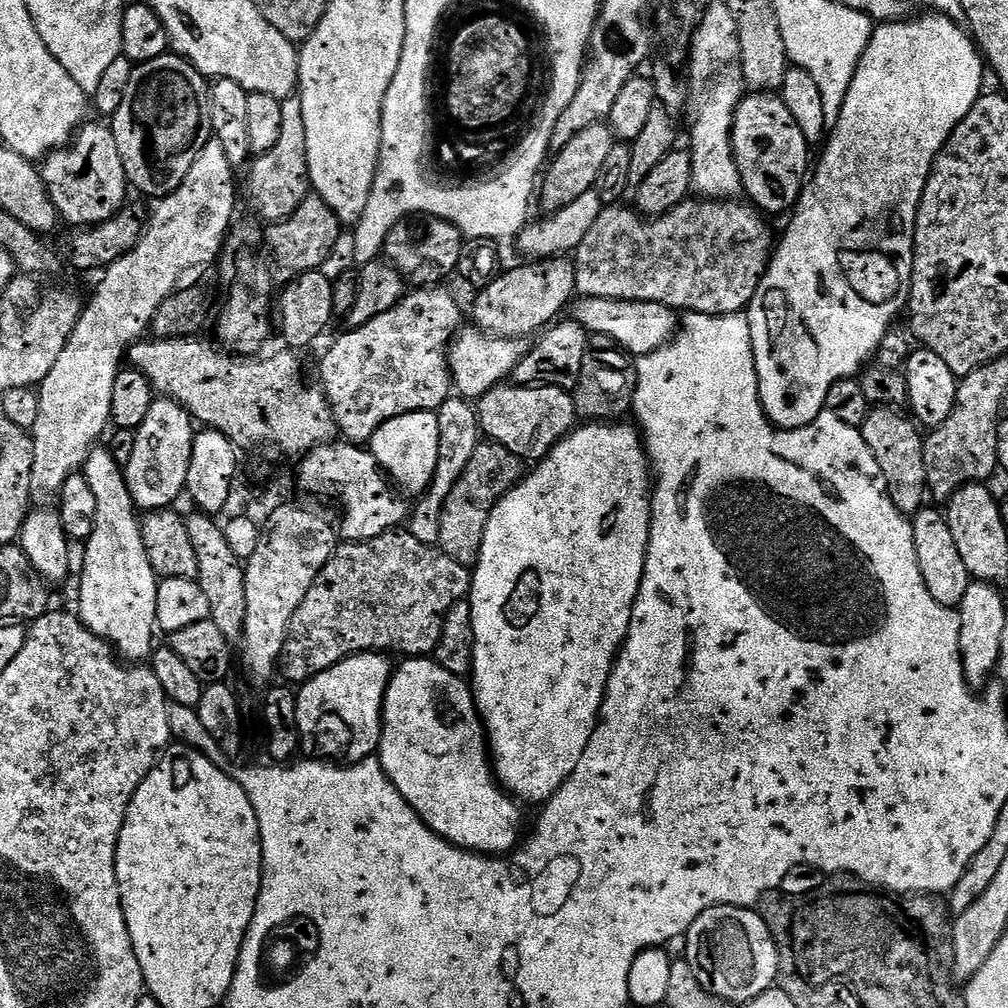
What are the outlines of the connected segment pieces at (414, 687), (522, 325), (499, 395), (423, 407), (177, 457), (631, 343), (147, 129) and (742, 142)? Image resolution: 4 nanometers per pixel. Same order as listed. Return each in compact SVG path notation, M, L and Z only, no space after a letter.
M408 658L403 661L404 665L397 667L392 673L392 680L388 684L388 693L384 696L384 718L380 730L380 747L378 759L384 768L385 774L394 782L398 794L406 798L406 802L422 818L422 822L431 832L438 834L443 840L449 840L460 848L467 848L469 852L483 852L485 854L508 854L521 843L520 831L524 828L525 809L509 793L500 787L490 763L490 749L488 737L484 730L484 722L480 711L476 708L476 698L472 694L471 687L461 677L450 674L442 665L432 658Z
M561 254L526 263L530 264L520 264L509 272L508 269L501 271L490 286L475 293L472 316L476 319L473 320L475 327L481 332L507 340L528 338L531 332L547 329L561 315L559 312L573 303L577 295L575 259Z
M497 384L486 395L481 396L475 405L480 431L491 443L506 446L510 454L520 457L521 460L539 462L558 441L563 440L577 427L578 419L572 395L569 389L555 388L549 384Z
M432 286L427 290L412 291L409 291L404 299L399 300L393 308L386 310L386 314L378 314L378 318L366 322L366 326L345 331L345 336L340 336L333 342L332 349L325 354L324 361L320 364L321 381L319 380L319 383L322 385L324 395L327 396L328 402L332 406L332 413L338 425L339 435L345 441L357 446L367 445L371 441L372 435L383 424L390 422L390 418L398 418L402 414L410 414L411 412L436 412L453 395L454 385L452 383L452 371L448 368L448 350L454 334L461 331L462 328L462 323L460 324L460 304L444 289L444 286Z
M156 398L135 434L134 452L130 462L122 468L132 500L137 509L145 513L172 508L175 500L183 497L188 487L186 474L190 470L192 447L197 434L194 421L181 404L167 398Z
M586 296L577 299L571 305L570 316L593 337L605 336L608 339L605 341L611 342L633 358L639 358L658 350L663 344L668 343L678 331L677 313L658 302Z
M165 54L135 65L126 98L111 117L110 127L129 185L144 196L163 198L174 194L190 174L198 150L213 139L206 77L193 64L175 54Z
M753 92L745 95L734 114L732 153L738 166L743 195L761 213L788 214L795 209L810 172L808 152L810 145L806 138L802 138L802 130L798 122L794 122L794 114L786 110L786 102L778 94Z

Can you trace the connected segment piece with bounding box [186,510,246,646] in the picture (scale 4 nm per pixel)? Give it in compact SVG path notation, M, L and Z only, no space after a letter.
M199 510L193 511L193 516L187 517L188 537L190 538L190 546L194 550L194 558L198 562L198 574L195 581L199 584L202 594L206 594L206 602L208 603L207 619L214 622L214 626L218 626L218 630L222 630L222 634L226 634L228 643L236 646L244 639L244 627L246 626L246 574L244 573L245 561L240 559L240 555L230 547L230 542L226 542L226 534L223 527L218 523L215 524L213 517L209 513Z

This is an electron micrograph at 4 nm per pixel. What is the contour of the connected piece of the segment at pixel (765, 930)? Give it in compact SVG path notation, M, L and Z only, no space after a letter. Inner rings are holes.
M717 904L689 926L687 940L686 959L698 982L702 982L706 991L729 1006L743 1006L777 983L780 955L772 932L759 911Z

